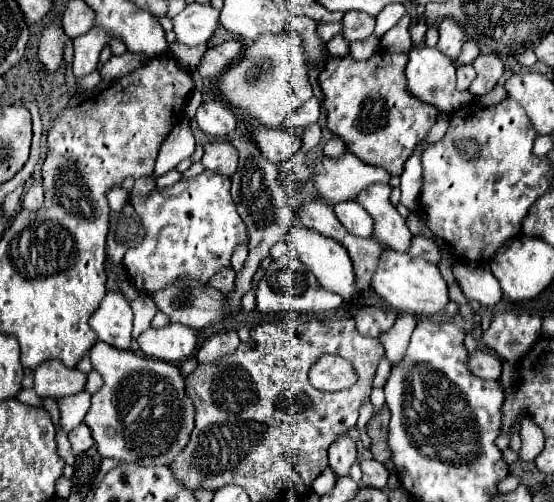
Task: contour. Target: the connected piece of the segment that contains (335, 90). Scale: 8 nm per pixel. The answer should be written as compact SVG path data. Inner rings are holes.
M386 50L372 54L368 60L354 60L350 54L344 58L326 54L326 64L318 76L332 134L342 138L354 156L386 168L392 176L402 174L408 156L430 132L440 114L438 108L416 100L408 92L404 84L406 62L408 54L390 54Z

